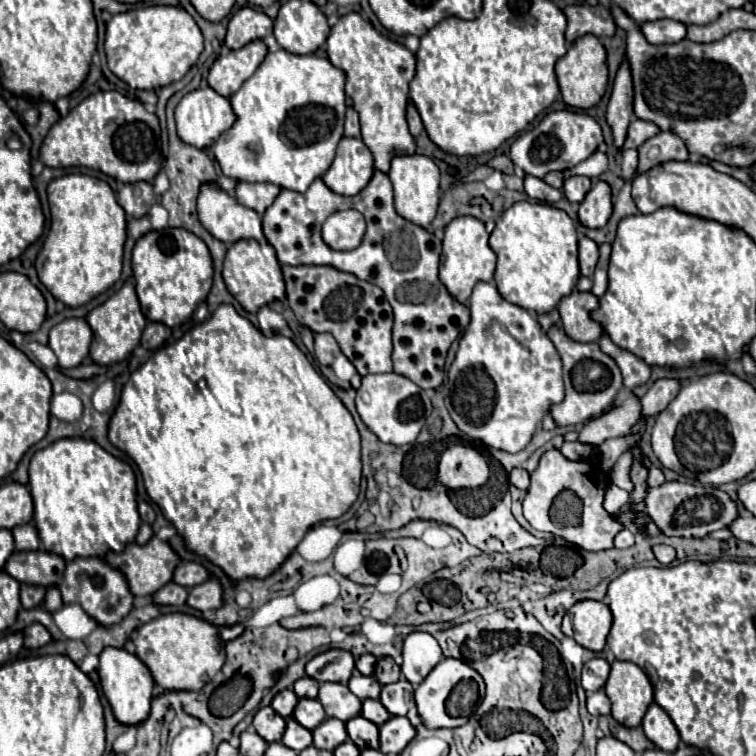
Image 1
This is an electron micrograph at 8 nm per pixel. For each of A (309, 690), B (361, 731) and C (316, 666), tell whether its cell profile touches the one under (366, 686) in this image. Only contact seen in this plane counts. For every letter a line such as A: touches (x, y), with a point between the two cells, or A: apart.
A: apart
B: apart
C: touches (350, 676)

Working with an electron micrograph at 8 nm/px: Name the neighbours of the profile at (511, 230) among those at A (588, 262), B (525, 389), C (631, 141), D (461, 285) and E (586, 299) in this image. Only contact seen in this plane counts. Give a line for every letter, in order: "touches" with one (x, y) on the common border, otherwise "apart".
A: touches (577, 255)
B: touches (510, 302)
C: apart
D: touches (495, 254)
E: touches (564, 296)

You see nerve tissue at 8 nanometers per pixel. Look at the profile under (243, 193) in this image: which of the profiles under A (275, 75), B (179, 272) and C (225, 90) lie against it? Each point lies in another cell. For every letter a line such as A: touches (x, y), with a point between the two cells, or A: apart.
A: touches (261, 182)
B: apart
C: apart

